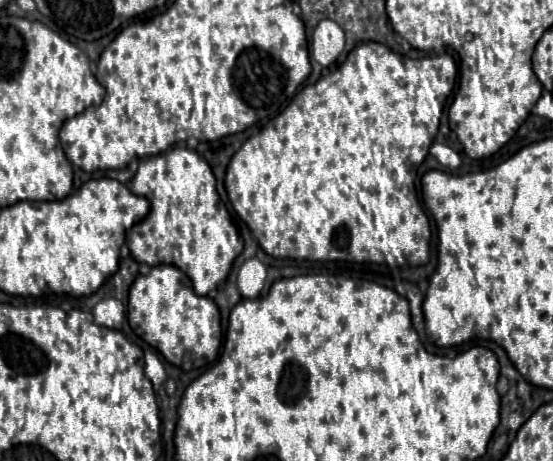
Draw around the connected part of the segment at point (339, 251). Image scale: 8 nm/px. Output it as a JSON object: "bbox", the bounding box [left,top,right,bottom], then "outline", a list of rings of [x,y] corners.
{"bbox":[226,43,458,268],"outline":[[[362,43],[348,53],[346,61],[330,75],[320,77],[316,85],[304,87],[294,101],[270,121],[256,137],[250,137],[232,157],[226,171],[226,191],[234,211],[250,227],[260,247],[278,259],[296,259],[296,261],[350,261],[350,263],[380,263],[390,268],[420,267],[428,263],[428,243],[430,243],[430,223],[416,195],[416,171],[420,163],[428,157],[428,149],[438,133],[438,123],[442,107],[452,94],[458,77],[457,64],[450,55],[436,55],[424,59],[406,59],[380,43]]]}

